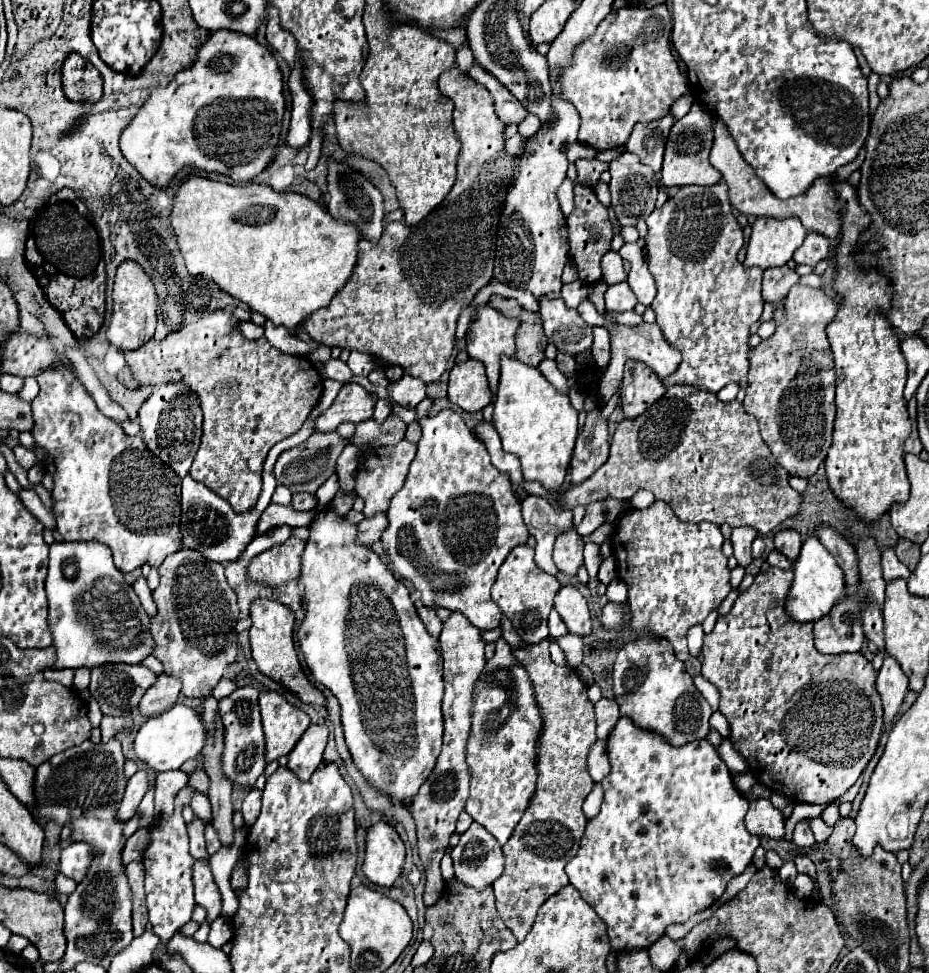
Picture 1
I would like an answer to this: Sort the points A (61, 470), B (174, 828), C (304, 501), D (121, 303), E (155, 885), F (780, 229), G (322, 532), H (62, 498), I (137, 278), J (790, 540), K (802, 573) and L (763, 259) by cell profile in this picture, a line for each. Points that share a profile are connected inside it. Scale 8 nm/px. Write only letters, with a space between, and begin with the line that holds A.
A H
B E
C
D I
F L
G
J
K

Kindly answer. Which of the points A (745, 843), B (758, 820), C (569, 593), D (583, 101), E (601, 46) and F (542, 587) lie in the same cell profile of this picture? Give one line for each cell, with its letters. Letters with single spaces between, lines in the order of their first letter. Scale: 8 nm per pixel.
A
B
C
D E
F

